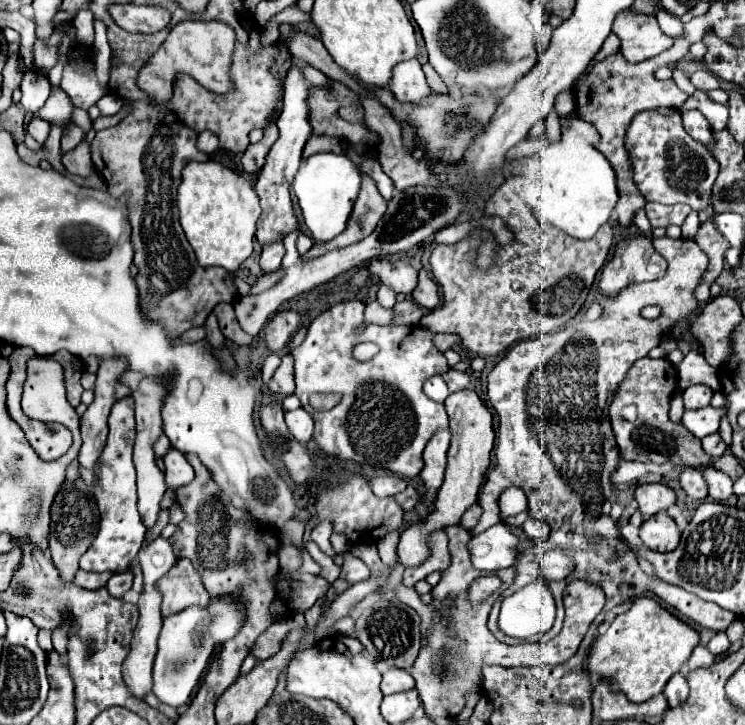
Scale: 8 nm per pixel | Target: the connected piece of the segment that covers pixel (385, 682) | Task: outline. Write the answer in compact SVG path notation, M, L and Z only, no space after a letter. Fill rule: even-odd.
M389 668L381 680L383 694L397 694L415 688L415 678L403 668Z

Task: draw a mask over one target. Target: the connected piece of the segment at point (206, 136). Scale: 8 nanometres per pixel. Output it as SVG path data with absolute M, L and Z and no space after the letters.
M201 132L199 138L197 138L197 148L199 148L201 152L211 154L211 152L215 152L215 150L219 148L219 140L217 140L217 136L211 134L211 132Z

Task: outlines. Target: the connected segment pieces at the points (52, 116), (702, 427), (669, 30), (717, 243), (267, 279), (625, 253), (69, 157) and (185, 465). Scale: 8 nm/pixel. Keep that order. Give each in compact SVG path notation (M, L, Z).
M51 86L51 96L47 98L45 106L37 112L43 120L51 122L51 124L59 124L59 128L63 130L63 134L69 132L71 126L71 116L73 116L73 102L67 96L67 92L63 92L63 88L59 86Z
M707 406L699 410L691 410L683 414L683 424L687 426L689 432L693 432L697 438L705 438L709 434L715 434L719 430L723 410Z
M663 8L657 12L657 22L659 22L659 28L661 28L667 36L677 36L679 32L683 32L683 28L679 26L679 18L667 14Z
M711 220L707 224L701 224L699 226L699 232L695 236L695 242L709 256L707 270L703 272L701 282L709 282L711 284L711 282L717 280L717 274L723 268L723 252L729 248L729 244L727 244L727 240L723 240L723 236L717 236L715 224L711 224Z
M283 268L279 269L277 272L266 274L260 277L256 283L252 286L250 294L255 295L259 294L272 286L274 286L279 280L281 276L283 276Z
M631 234L617 242L613 258L603 268L599 288L613 296L627 284L657 280L665 270L667 262L655 252L651 238Z
M93 132L73 152L67 152L63 156L63 164L65 164L65 168L67 168L69 174L77 174L77 176L85 178L85 176L89 176L93 172L91 152L89 152L89 148L91 148L91 136L93 136Z
M169 450L163 460L165 460L165 468L167 468L165 470L167 488L179 488L193 480L193 468L179 450Z

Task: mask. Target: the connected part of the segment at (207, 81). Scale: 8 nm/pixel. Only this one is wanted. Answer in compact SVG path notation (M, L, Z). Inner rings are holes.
M187 20L179 22L163 42L161 50L151 58L151 62L139 72L137 84L157 100L169 100L173 94L173 82L179 72L191 74L201 86L213 92L227 92L233 88L229 80L231 54L235 46L235 32L221 22L201 22Z

